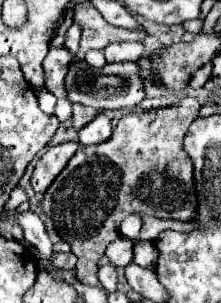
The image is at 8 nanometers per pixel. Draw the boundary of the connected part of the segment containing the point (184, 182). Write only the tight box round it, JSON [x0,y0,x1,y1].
[42,99,202,285]

